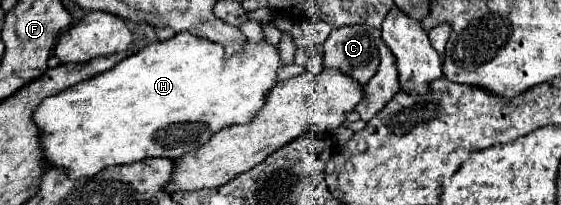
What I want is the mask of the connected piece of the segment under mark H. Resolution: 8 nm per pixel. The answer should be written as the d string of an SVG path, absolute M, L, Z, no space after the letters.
M176 34L174 38L170 40L164 40L164 42L154 42L154 44L146 44L142 46L138 52L134 52L132 56L120 60L114 68L102 72L102 74L96 74L88 80L82 80L78 82L76 86L70 86L66 90L62 90L60 94L56 96L50 96L46 100L42 100L42 104L34 110L32 114L32 120L34 124L38 126L40 130L40 144L42 144L42 154L46 156L46 164L48 168L62 168L66 170L68 178L76 180L76 178L82 178L82 176L94 176L98 174L100 170L108 168L108 166L118 166L118 164L132 164L132 162L140 162L144 158L152 158L152 156L162 156L162 158L170 158L170 160L176 160L180 158L182 154L186 152L192 152L196 148L200 148L202 144L206 144L210 140L210 136L226 126L232 126L232 124L248 124L252 120L252 116L262 108L264 104L264 98L266 94L274 88L276 84L276 70L278 66L282 66L280 62L280 56L278 56L278 50L266 42L260 42L260 44L254 44L254 42L246 42L244 44L244 52L240 52L238 56L226 56L224 54L224 48L220 44L214 44L210 40L202 40L202 38L196 38L192 34Z

